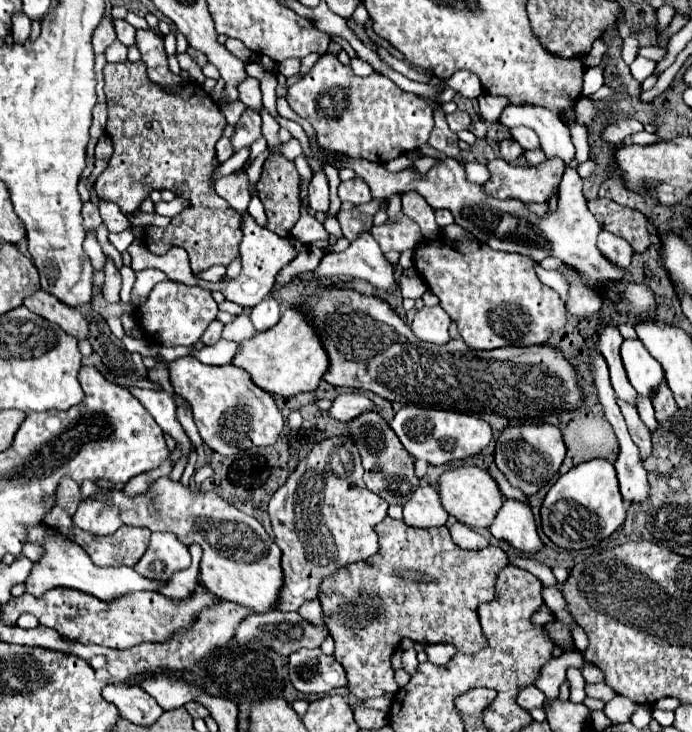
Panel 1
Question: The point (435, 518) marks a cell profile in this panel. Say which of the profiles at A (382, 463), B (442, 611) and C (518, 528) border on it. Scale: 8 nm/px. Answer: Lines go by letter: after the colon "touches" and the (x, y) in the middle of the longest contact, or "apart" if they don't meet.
A: touches (411, 496)
B: touches (421, 528)
C: apart

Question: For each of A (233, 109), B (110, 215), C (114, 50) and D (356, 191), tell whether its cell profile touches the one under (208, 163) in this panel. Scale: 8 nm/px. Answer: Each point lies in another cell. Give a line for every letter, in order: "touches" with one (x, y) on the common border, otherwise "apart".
A: touches (224, 116)
B: touches (114, 202)
C: touches (116, 62)
D: apart

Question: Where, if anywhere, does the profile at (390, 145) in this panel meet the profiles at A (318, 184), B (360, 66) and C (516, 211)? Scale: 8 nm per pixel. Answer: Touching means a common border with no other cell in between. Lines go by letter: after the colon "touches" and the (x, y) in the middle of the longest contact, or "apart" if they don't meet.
A: apart
B: touches (359, 75)
C: touches (362, 158)

